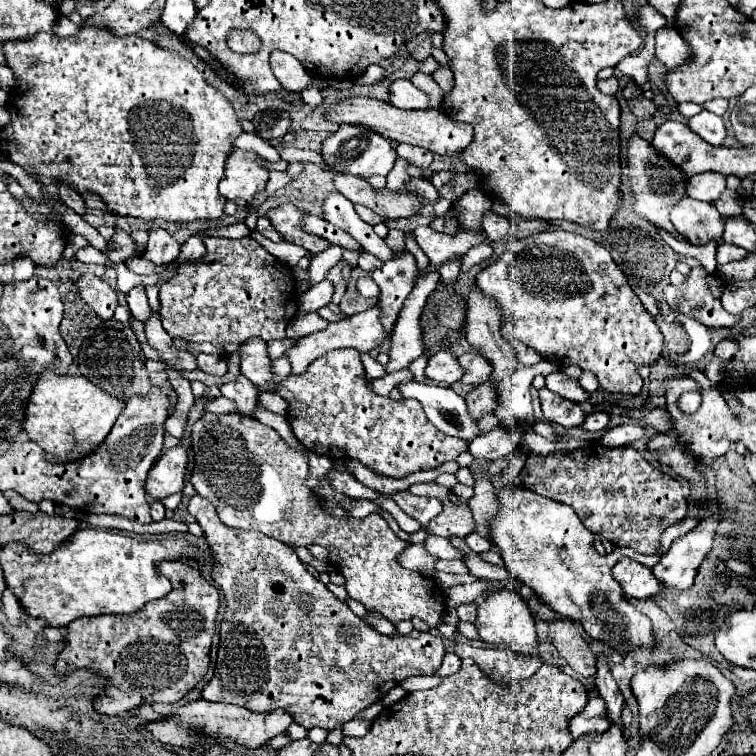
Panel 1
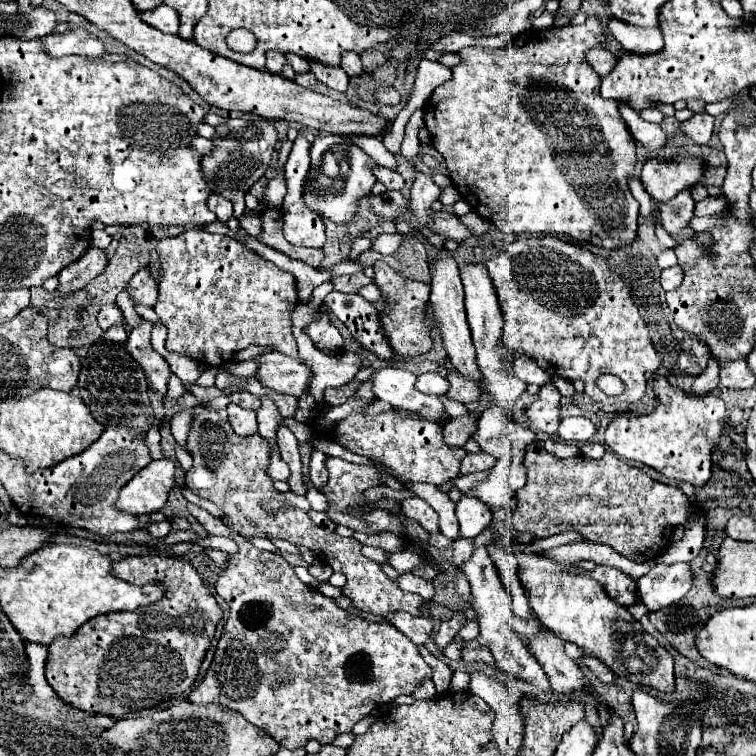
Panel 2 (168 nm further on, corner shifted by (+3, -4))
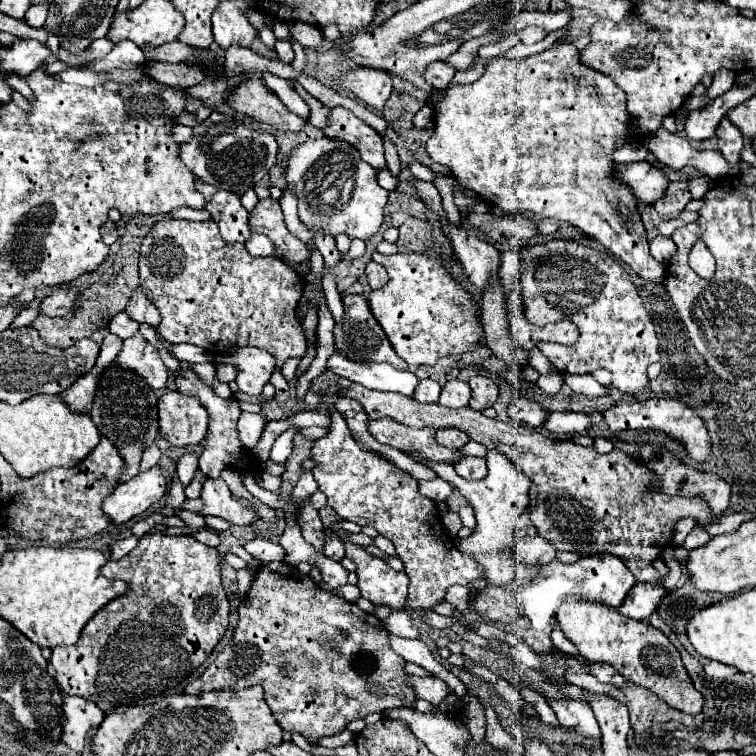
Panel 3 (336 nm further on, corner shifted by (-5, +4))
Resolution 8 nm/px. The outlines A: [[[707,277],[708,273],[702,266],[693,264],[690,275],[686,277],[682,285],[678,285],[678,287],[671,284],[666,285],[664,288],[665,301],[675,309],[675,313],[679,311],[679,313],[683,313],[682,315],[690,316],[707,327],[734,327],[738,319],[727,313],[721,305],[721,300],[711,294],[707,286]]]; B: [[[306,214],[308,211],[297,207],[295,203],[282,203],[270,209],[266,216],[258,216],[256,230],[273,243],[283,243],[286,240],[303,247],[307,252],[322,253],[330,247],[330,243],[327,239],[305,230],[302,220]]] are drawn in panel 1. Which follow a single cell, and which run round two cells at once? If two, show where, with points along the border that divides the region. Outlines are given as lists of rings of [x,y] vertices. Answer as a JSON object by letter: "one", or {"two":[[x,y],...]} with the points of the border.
{"A":"one","B":{"two":[[266,215],[271,225],[286,239]]}}

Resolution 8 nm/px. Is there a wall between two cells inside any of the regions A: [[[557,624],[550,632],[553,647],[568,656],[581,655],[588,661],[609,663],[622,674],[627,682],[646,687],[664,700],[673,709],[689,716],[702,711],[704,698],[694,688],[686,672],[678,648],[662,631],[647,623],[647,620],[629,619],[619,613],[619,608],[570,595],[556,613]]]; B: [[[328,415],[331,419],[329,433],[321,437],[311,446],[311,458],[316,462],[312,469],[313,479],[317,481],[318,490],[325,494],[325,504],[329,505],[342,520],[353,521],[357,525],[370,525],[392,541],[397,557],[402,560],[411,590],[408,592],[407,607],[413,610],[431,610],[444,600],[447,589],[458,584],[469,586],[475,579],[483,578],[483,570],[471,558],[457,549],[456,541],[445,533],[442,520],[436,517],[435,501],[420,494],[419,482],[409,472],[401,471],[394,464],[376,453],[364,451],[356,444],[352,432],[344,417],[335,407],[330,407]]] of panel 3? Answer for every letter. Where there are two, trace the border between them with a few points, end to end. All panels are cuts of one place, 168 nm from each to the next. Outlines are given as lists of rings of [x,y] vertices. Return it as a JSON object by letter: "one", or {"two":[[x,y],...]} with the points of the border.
{"A":{"two":[[556,625],[568,639],[579,653]]},"B":"one"}

